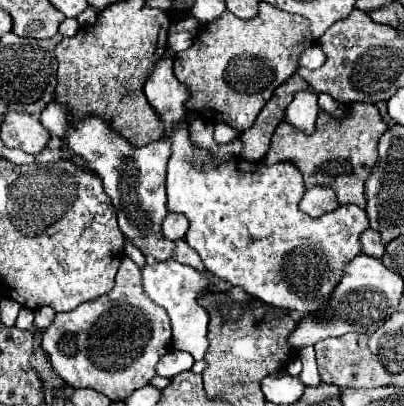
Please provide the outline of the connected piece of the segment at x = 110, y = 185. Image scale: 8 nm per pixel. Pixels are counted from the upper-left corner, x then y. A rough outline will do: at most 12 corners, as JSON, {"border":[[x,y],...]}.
{"border":[[57,100],[41,124],[83,158],[145,256],[169,260],[169,142],[135,146]]}

